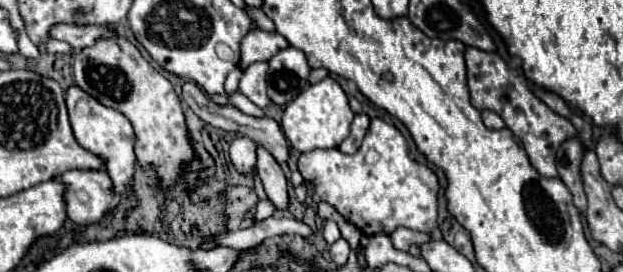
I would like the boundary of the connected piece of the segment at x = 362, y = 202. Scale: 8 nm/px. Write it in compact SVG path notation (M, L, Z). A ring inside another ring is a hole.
M372 119L370 129L354 155L342 155L338 149L314 149L302 153L298 159L298 171L306 181L314 183L314 203L330 203L344 219L354 223L364 235L374 235L380 231L392 233L396 227L408 227L416 231L430 233L436 227L438 219L438 177L424 165L408 157L408 145L404 135L390 123L382 119Z

